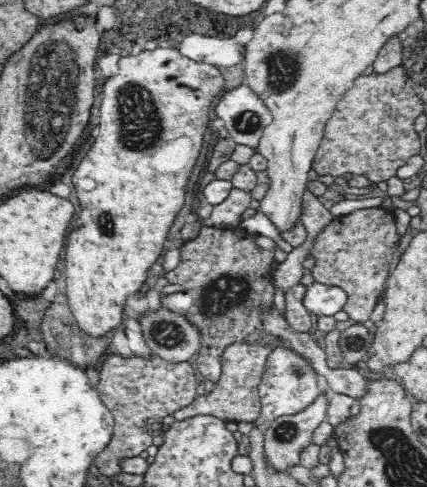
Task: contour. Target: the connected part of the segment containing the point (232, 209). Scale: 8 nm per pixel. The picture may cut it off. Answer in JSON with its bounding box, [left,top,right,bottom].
[203,188,254,228]

